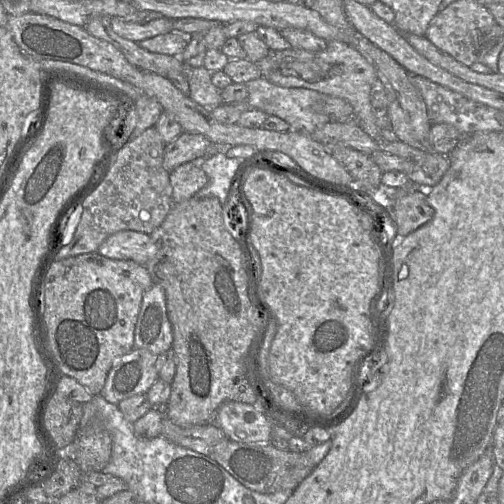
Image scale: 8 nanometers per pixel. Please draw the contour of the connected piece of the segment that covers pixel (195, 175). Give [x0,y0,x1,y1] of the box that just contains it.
[169,160,208,204]

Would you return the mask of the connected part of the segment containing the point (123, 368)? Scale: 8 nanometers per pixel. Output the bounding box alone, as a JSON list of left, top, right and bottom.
[100,348,159,405]

